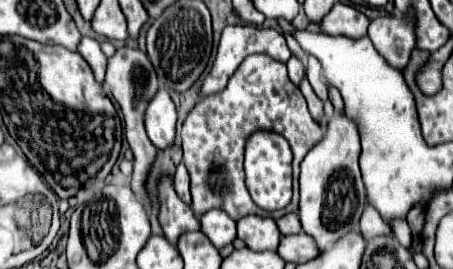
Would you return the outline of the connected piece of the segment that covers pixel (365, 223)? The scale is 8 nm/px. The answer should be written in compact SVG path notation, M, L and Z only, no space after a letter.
M366 204L364 208L364 214L360 218L360 232L364 232L364 238L366 240L372 240L376 236L386 236L390 234L386 222L382 220L382 216L378 214L376 208L372 208L370 204Z

